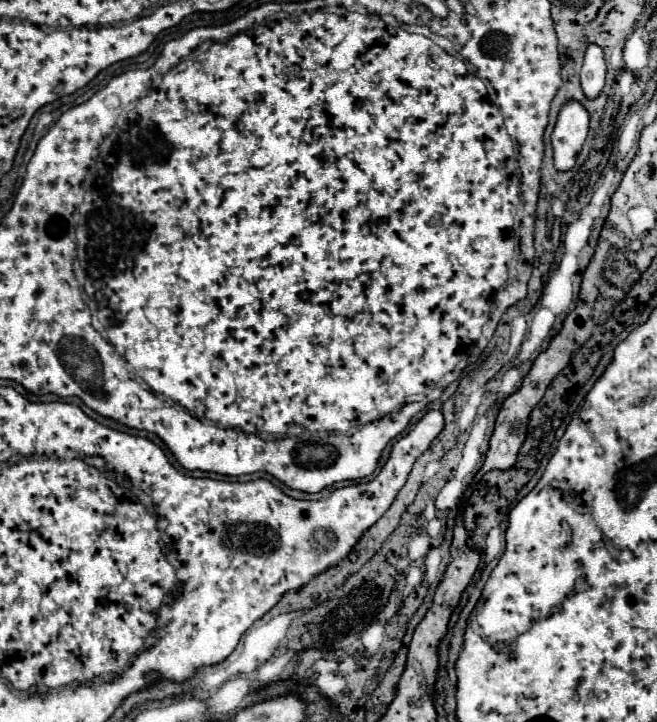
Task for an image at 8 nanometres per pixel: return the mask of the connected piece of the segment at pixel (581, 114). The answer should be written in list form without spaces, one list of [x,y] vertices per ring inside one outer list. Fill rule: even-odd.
[[[571,100],[563,106],[555,130],[551,134],[551,144],[555,152],[555,168],[565,172],[575,166],[577,154],[581,152],[581,146],[587,138],[589,130],[589,114],[587,110]]]

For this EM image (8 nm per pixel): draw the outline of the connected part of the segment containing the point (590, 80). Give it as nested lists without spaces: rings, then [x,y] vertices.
[[[591,44],[585,52],[581,68],[581,88],[587,98],[597,98],[605,86],[605,58],[597,44]]]

